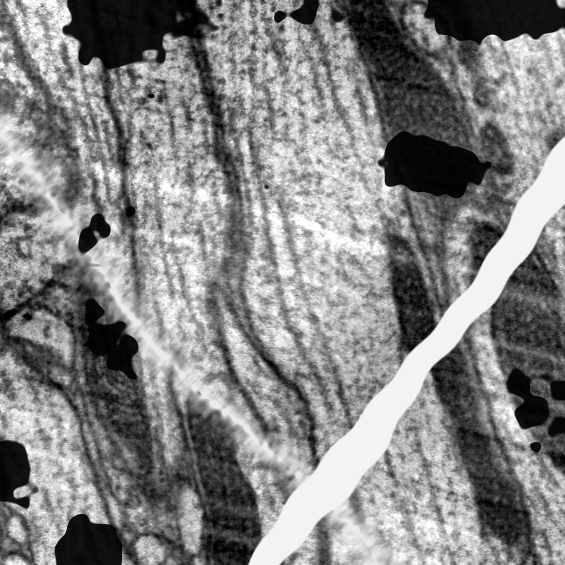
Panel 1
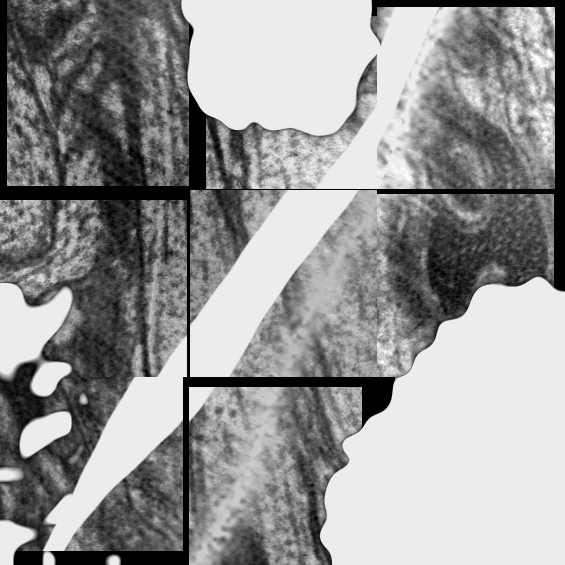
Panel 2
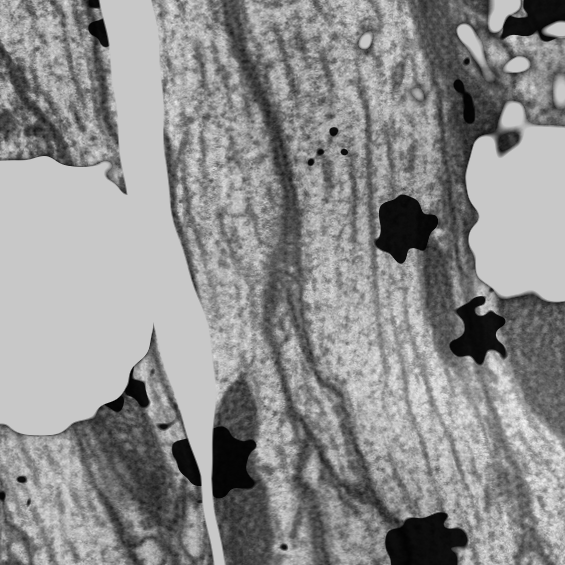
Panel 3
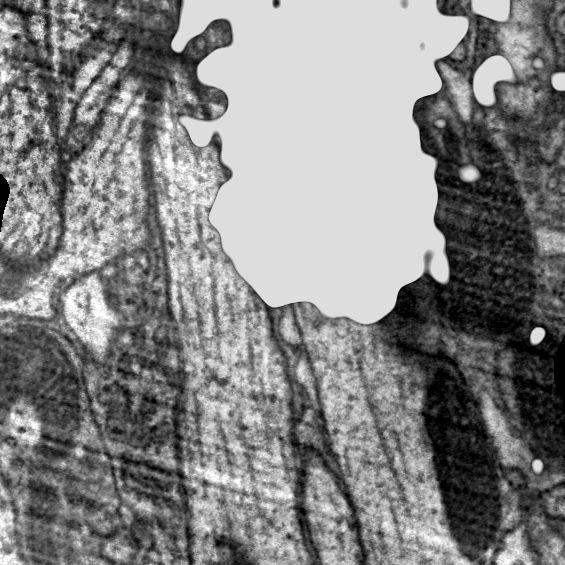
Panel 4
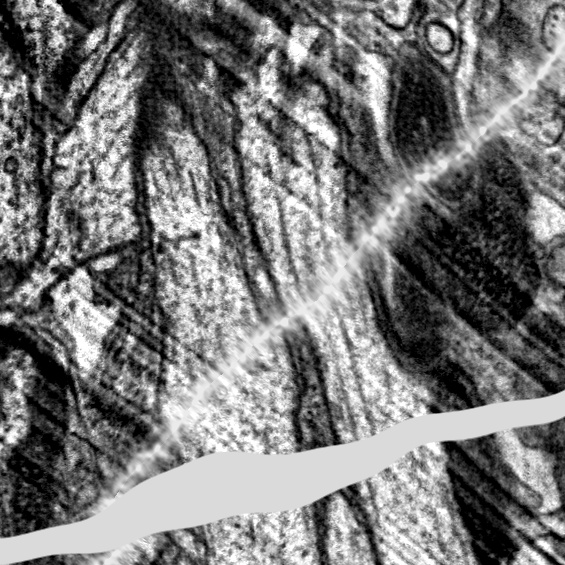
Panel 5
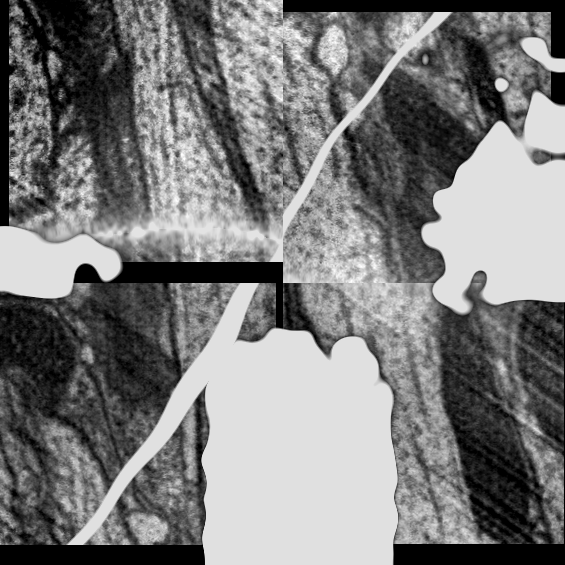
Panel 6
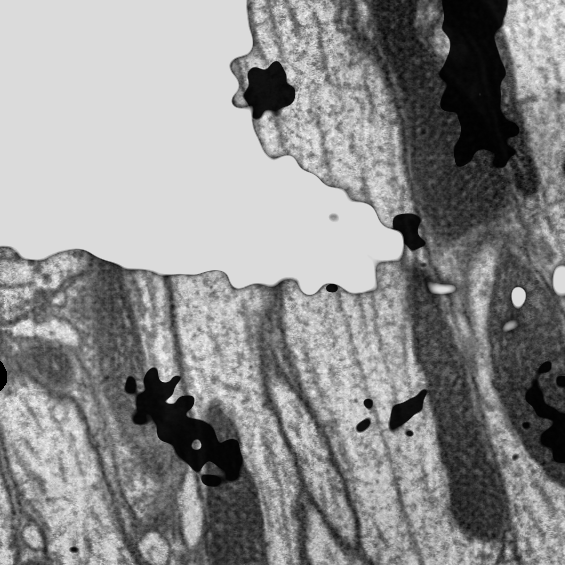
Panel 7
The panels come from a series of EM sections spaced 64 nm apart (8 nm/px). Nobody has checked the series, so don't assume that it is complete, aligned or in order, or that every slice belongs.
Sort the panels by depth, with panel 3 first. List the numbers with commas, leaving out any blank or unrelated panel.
3, 1, 7, 6, 2, 4, 5

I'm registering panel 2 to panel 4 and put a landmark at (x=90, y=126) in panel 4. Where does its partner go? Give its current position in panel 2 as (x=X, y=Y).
(x=78, y=122)

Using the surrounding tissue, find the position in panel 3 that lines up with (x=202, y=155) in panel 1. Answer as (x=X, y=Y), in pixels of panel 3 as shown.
(x=256, y=173)

